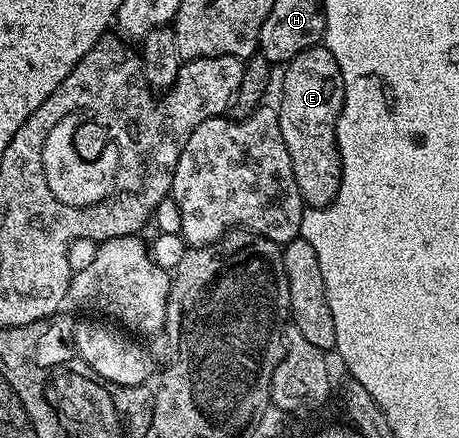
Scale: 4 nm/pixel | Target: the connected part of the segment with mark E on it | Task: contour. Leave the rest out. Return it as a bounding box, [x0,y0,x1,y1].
[277,44,343,209]

